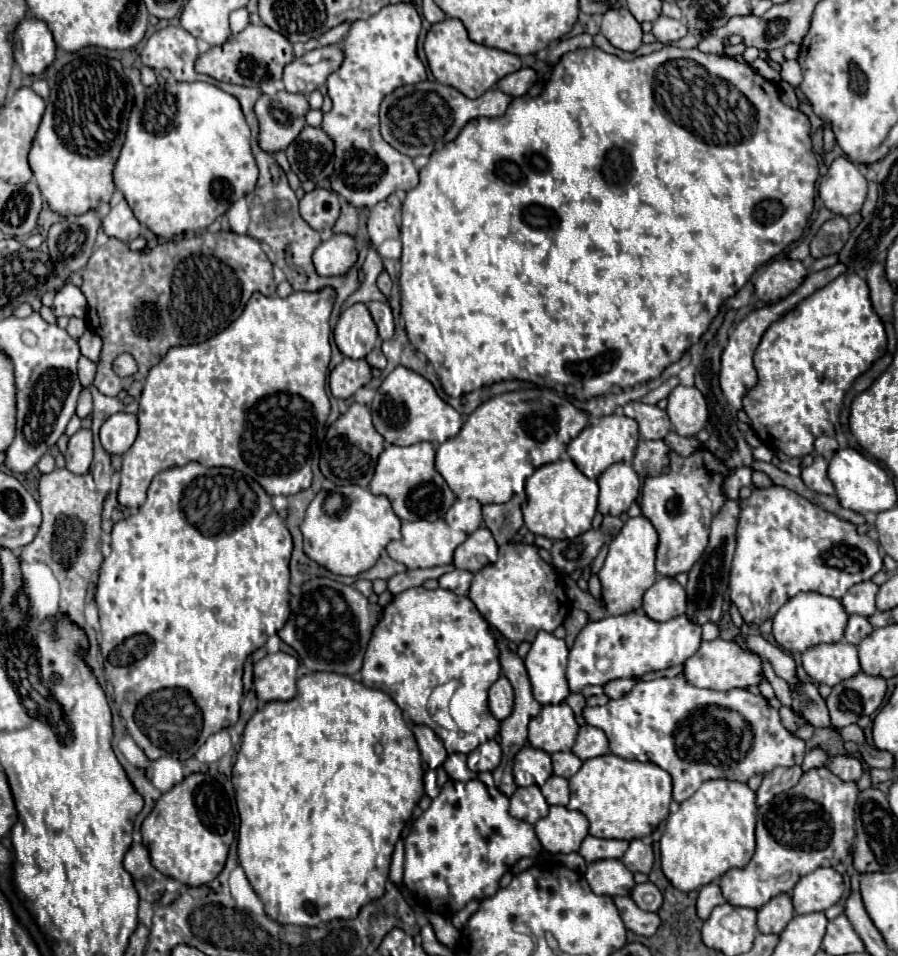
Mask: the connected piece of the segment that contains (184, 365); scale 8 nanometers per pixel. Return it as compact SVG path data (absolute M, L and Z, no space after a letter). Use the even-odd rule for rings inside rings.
M322 289L320 293L292 293L288 295L286 299L280 299L278 295L272 295L272 297L264 297L262 293L254 293L244 309L244 313L234 321L230 323L222 333L218 333L216 337L204 341L204 343L198 343L198 345L188 345L188 347L172 347L166 357L154 365L144 381L144 389L142 389L142 395L140 395L140 409L138 409L138 437L134 441L134 445L128 449L128 453L122 455L122 469L120 469L120 475L122 475L122 481L120 481L120 489L118 489L118 503L124 505L124 507L130 507L130 509L138 509L144 501L146 501L146 491L148 491L148 485L152 481L152 477L160 471L166 471L170 467L180 467L180 465L186 465L190 461L198 461L200 465L204 467L230 467L230 469L236 469L248 477L252 477L254 481L258 481L264 491L268 495L296 495L298 491L304 491L312 485L312 451L314 447L318 445L318 441L322 441L324 437L324 425L326 425L326 419L328 419L328 413L330 413L330 399L328 399L328 393L326 393L326 375L328 375L328 363L330 363L330 311L332 311L332 303L334 303L334 293L332 289ZM284 395L296 395L302 399L302 409L300 413L288 413L288 407L286 407L286 401L282 401ZM274 397L278 397L278 403L280 403L280 409L278 411L272 411L272 407L268 405L268 401L272 401ZM288 433L292 435L294 433L294 441L292 441L292 449L288 451L282 451L284 447L284 437L288 437Z

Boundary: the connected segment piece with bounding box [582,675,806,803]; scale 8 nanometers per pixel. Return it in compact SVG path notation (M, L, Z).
M682 675L678 677L662 677L662 679L652 679L652 681L636 681L634 689L630 693L626 693L624 697L616 699L616 701L608 701L604 707L584 707L582 711L582 717L586 719L588 725L592 727L598 727L606 733L608 741L610 741L610 751L622 759L634 759L634 761L650 761L650 763L656 763L658 767L662 767L664 771L670 773L672 777L672 783L674 783L674 791L672 791L672 799L676 803L682 803L686 801L688 797L692 797L692 793L696 793L696 789L700 787L700 783L708 781L708 779L730 779L730 781L740 781L740 783L746 783L752 775L766 775L770 773L772 769L776 767L792 767L792 765L802 765L802 759L804 759L804 753L806 753L806 745L800 737L796 737L794 733L790 733L782 721L780 721L780 713L776 707L768 705L768 701L762 697L762 695L754 695L746 689L730 689L730 691L714 691L714 689L700 689L700 687L694 687L694 685L688 685L684 681Z

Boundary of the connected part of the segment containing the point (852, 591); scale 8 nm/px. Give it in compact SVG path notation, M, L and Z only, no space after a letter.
M862 581L856 583L848 589L848 593L842 597L842 605L846 609L846 613L856 613L856 615L864 615L864 617L872 617L876 613L876 595L878 595L878 585L872 581Z

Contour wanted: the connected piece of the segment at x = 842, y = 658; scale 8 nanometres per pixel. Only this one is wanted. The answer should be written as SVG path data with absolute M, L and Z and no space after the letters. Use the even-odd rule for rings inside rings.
M848 643L816 645L802 653L802 665L816 683L826 683L830 687L860 673L858 651Z

